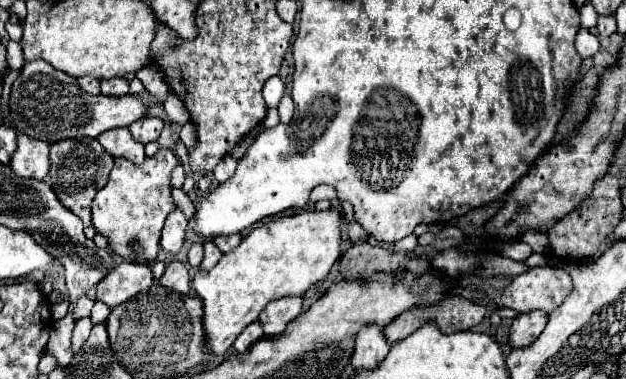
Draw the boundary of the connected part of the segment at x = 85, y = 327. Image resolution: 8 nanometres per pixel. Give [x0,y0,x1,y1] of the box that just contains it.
[73,317,91,353]

